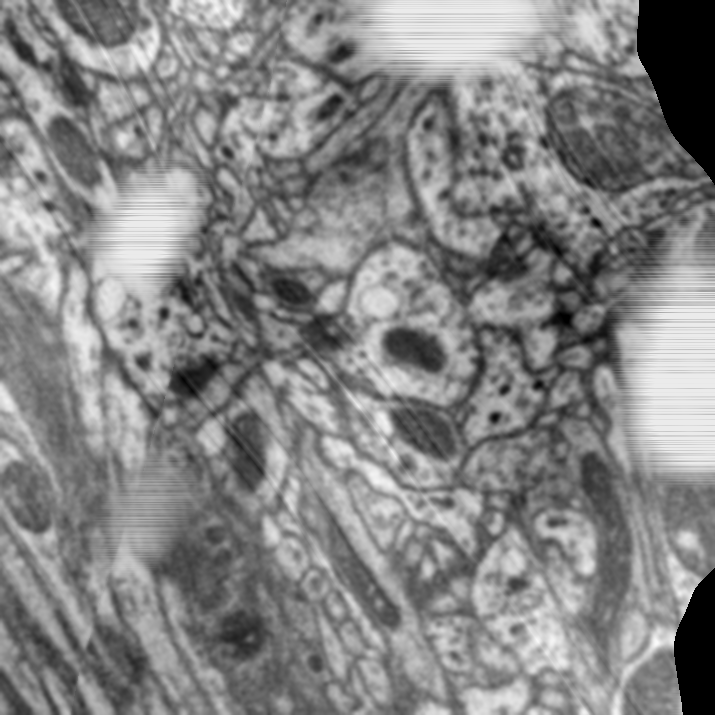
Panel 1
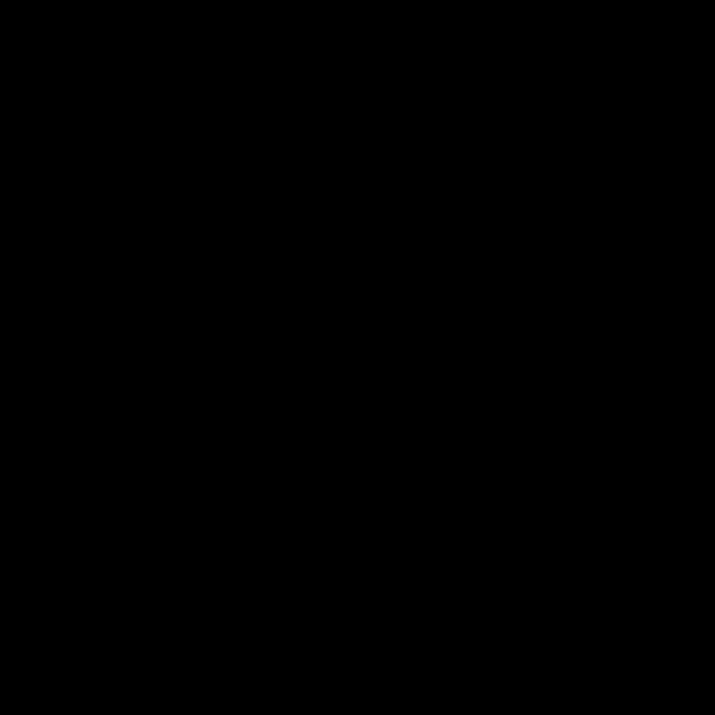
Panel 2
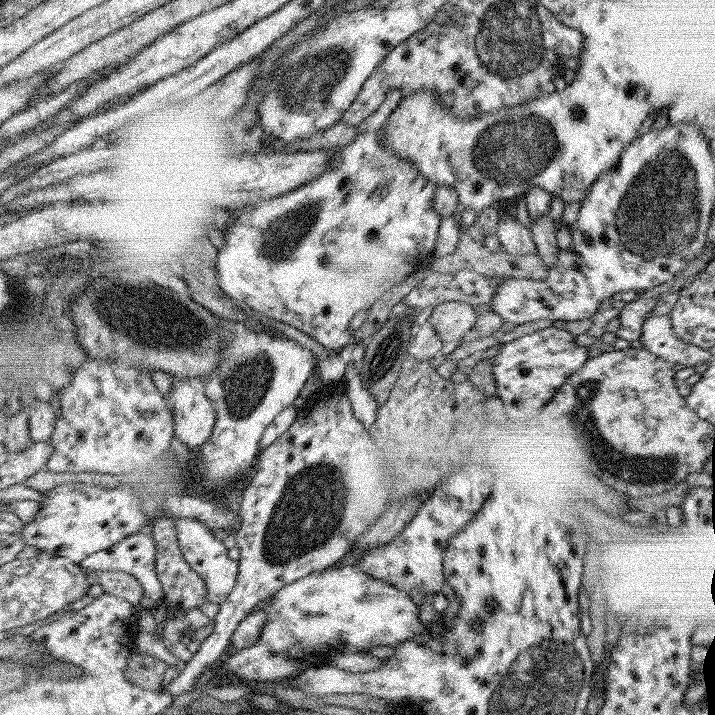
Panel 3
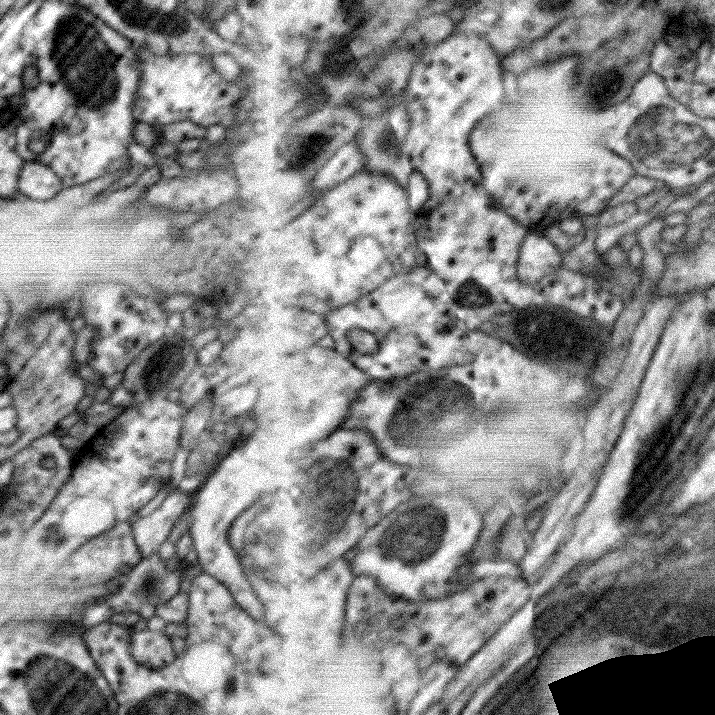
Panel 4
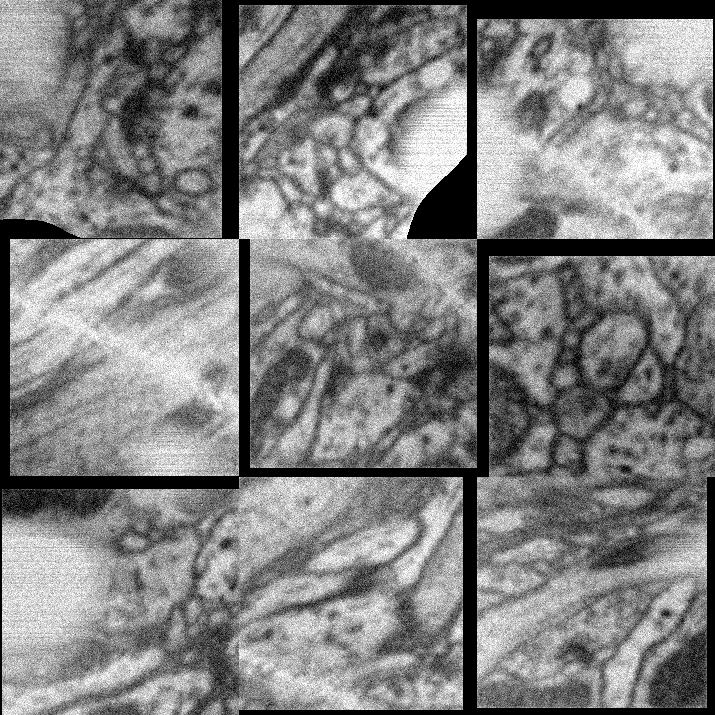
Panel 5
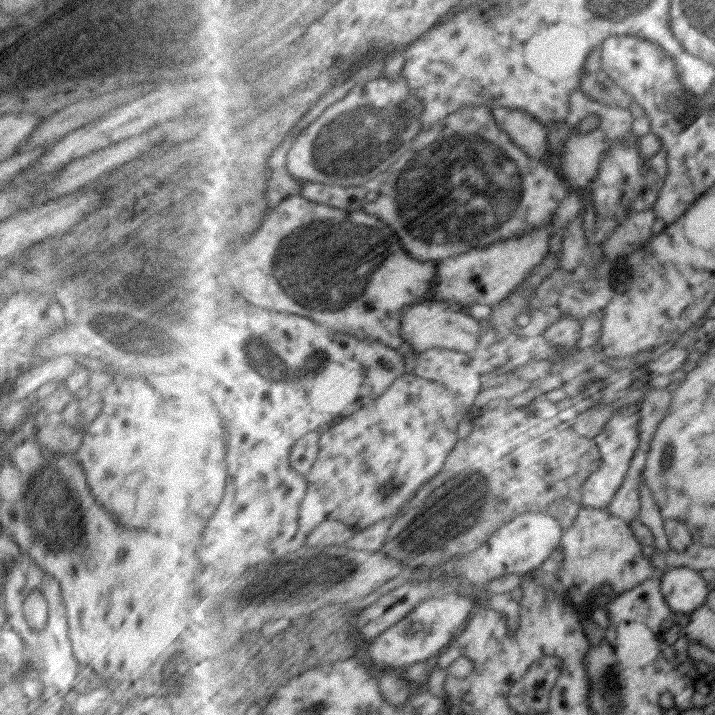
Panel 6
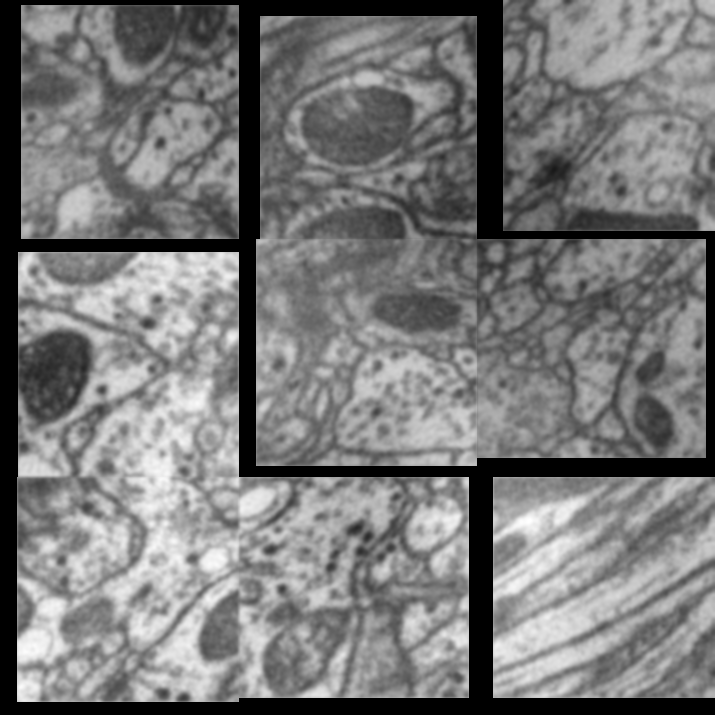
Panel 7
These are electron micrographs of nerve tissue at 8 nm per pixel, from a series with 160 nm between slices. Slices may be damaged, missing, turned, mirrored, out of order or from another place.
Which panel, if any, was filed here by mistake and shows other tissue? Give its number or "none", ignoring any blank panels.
none

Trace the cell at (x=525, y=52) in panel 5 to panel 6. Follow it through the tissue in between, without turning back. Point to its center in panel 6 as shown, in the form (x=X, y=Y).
(x=618, y=442)

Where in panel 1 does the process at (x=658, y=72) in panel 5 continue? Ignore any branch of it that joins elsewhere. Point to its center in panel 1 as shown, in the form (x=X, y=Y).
(x=238, y=48)

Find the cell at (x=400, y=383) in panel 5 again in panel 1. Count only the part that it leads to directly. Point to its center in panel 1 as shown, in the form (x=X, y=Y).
(x=399, y=338)

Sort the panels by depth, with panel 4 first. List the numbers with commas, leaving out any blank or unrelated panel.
4, 6, 7, 3, 1, 5

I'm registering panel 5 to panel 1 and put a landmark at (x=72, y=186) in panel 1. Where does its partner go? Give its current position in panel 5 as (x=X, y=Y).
(x=249, y=75)

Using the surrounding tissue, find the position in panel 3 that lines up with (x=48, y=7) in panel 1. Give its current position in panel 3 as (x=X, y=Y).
(x=651, y=158)

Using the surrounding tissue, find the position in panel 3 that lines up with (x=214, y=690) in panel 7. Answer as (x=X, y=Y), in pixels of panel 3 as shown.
(x=644, y=271)

